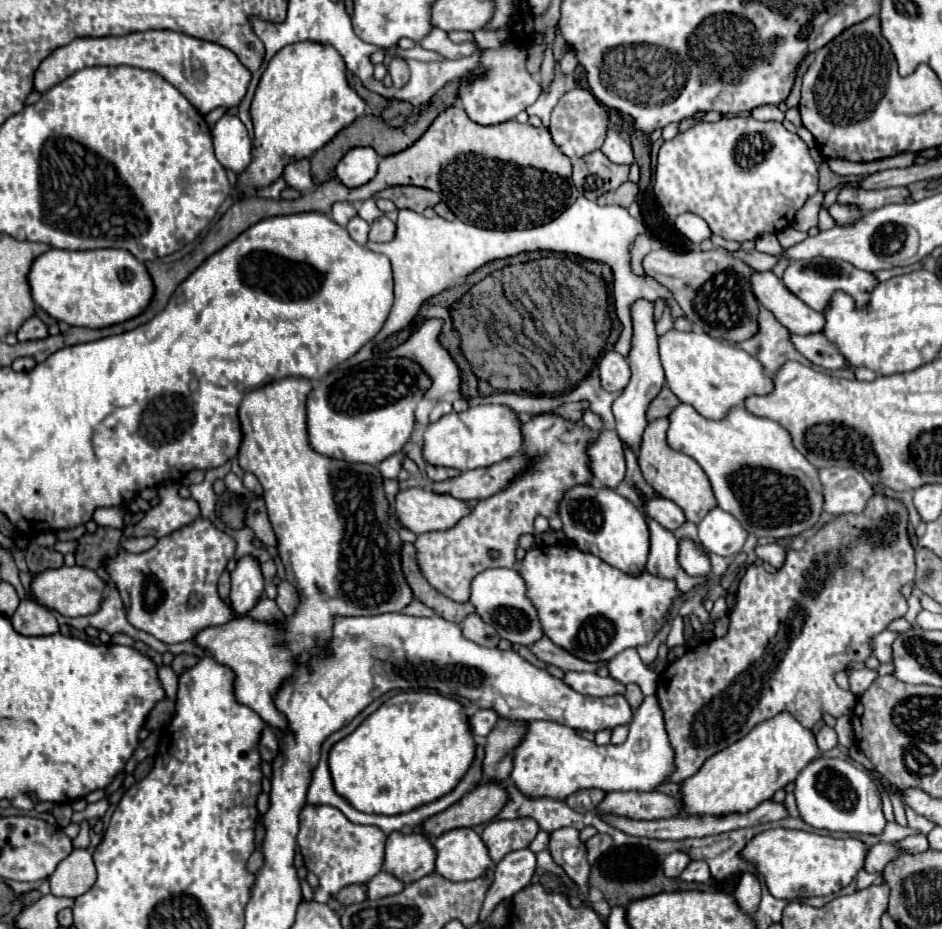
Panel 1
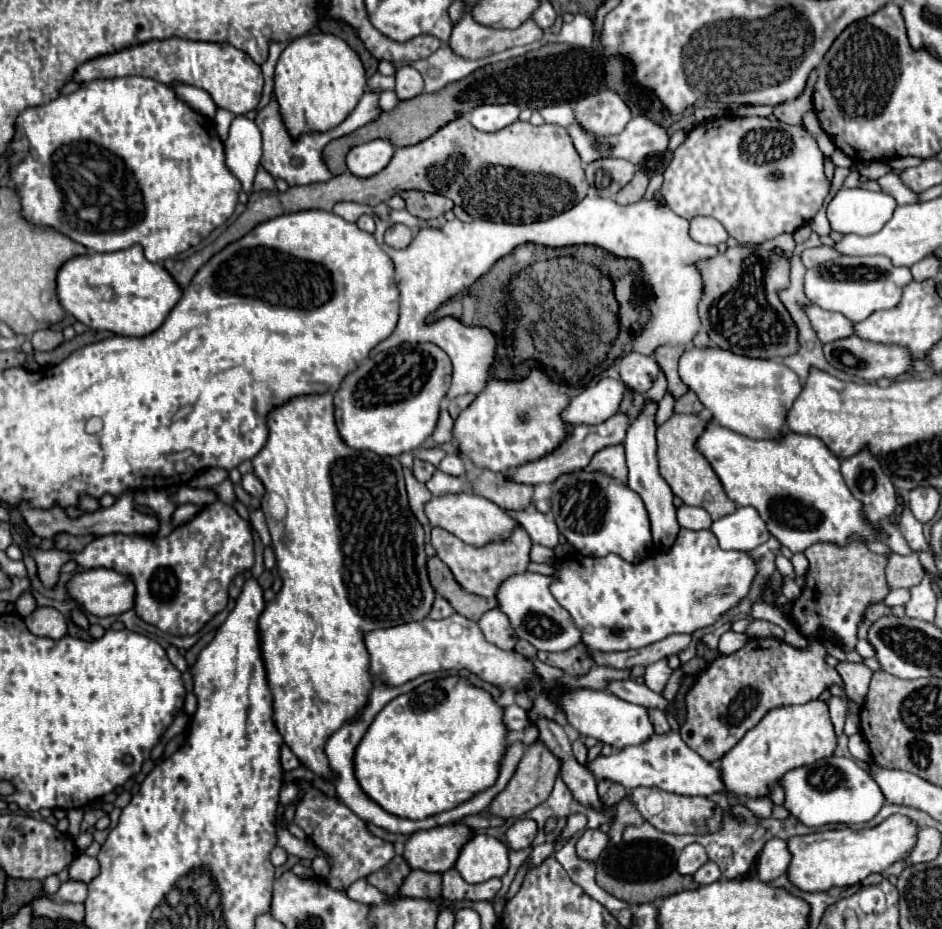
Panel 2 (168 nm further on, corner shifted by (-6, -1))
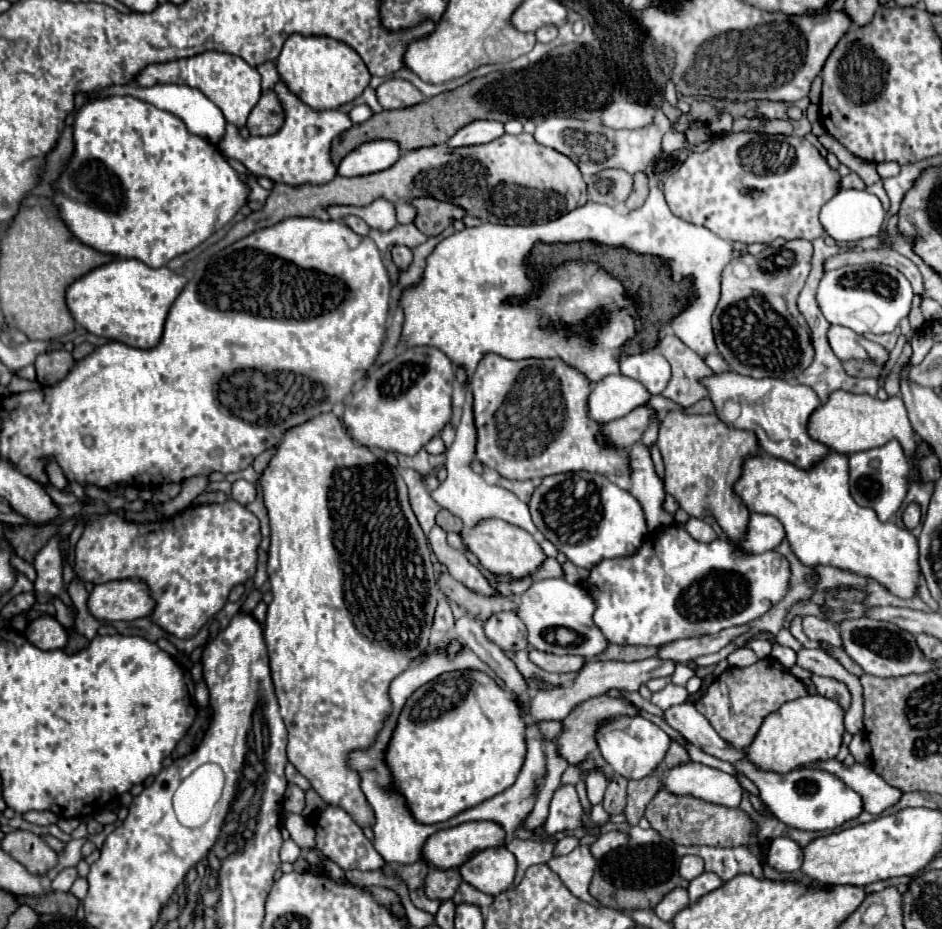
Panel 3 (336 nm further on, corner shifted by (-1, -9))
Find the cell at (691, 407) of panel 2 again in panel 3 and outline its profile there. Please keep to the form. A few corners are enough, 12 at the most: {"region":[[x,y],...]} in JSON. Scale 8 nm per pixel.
{"region":[[710,398],[686,408],[688,414],[712,414],[716,412]]}

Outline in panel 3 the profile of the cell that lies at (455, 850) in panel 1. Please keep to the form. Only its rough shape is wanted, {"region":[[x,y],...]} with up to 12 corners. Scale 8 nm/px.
{"region":[[504,846],[460,866],[464,882],[484,894],[508,890],[516,856]]}

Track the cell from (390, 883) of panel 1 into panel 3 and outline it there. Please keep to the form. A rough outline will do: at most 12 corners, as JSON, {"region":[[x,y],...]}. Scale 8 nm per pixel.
{"region":[[432,868],[428,898],[448,900],[462,884],[458,868]]}

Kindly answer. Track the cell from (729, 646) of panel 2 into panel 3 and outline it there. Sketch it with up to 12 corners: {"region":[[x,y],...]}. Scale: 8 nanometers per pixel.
{"region":[[738,648],[728,656],[730,666],[738,668],[758,662],[750,648]]}

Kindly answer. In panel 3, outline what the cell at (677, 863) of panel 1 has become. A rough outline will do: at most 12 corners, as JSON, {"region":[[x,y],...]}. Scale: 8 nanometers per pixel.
{"region":[[700,856],[680,860],[680,876],[694,880],[704,872]]}

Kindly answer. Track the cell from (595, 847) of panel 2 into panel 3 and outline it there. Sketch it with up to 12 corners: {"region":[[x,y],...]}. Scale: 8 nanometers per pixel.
{"region":[[610,830],[590,846],[596,858],[624,846],[630,836]]}

